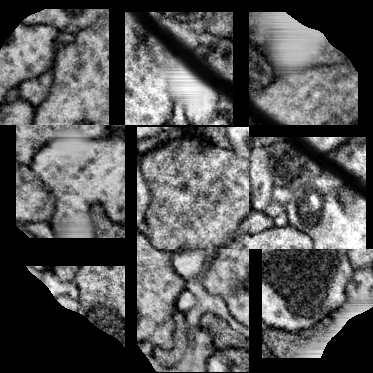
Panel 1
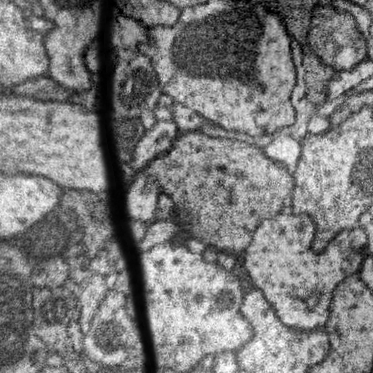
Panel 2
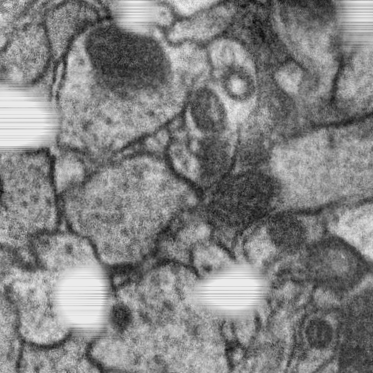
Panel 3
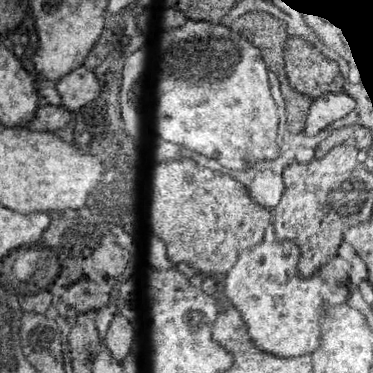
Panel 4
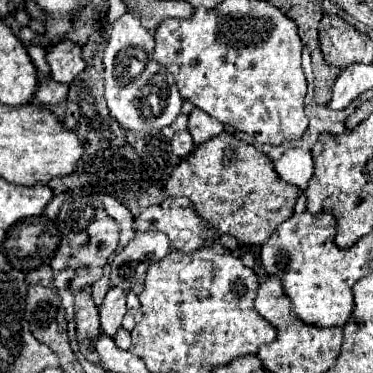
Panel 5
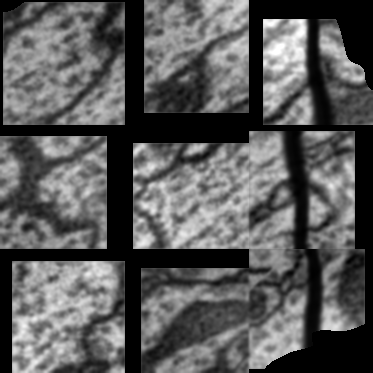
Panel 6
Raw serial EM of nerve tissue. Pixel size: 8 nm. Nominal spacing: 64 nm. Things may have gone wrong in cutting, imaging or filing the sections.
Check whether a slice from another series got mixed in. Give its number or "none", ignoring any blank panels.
6

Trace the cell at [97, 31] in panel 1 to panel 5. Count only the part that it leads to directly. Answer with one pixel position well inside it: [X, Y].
[198, 312]

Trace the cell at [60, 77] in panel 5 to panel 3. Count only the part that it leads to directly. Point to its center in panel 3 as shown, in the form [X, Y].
[289, 77]

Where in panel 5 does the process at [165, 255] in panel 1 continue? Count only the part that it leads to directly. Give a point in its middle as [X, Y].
[353, 172]

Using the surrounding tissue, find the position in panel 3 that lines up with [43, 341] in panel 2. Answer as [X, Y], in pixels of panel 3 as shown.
[326, 363]

